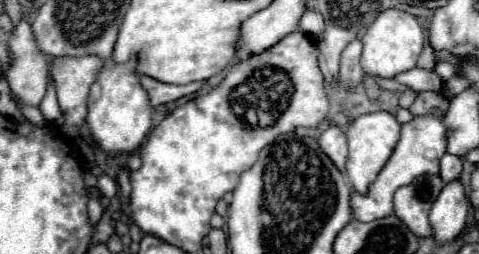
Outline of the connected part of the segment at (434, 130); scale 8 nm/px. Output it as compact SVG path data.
M432 110L422 116L414 116L410 122L402 124L402 136L398 146L382 172L378 174L376 182L370 186L368 196L358 192L352 194L352 216L360 222L372 222L376 218L384 218L392 214L392 196L400 186L410 184L414 178L422 174L438 174L438 162L446 152L446 126L444 126L444 112Z

